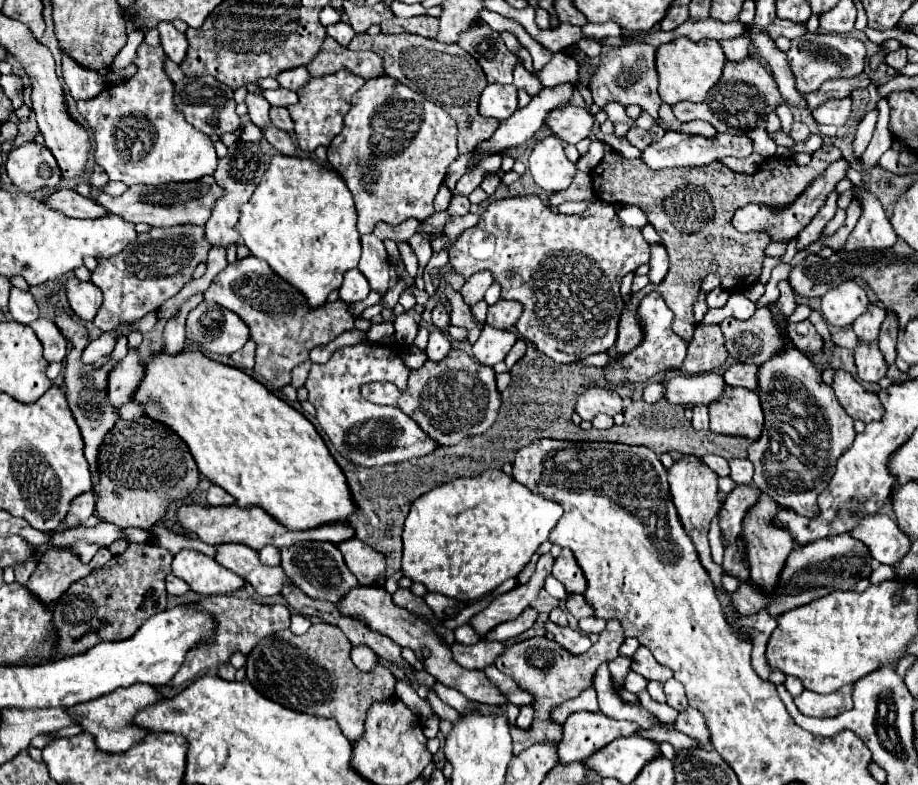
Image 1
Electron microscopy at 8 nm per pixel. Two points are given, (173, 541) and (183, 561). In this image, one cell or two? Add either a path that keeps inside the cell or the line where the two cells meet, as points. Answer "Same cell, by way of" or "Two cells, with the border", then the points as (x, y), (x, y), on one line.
Two cells, with the border (174, 556), (183, 549), (190, 549), (213, 558)

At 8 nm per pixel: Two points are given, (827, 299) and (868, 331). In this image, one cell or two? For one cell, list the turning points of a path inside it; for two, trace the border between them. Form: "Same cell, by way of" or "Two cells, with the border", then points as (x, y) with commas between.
Two cells, with the border (852, 326), (853, 323), (867, 310), (868, 304), (870, 303)

